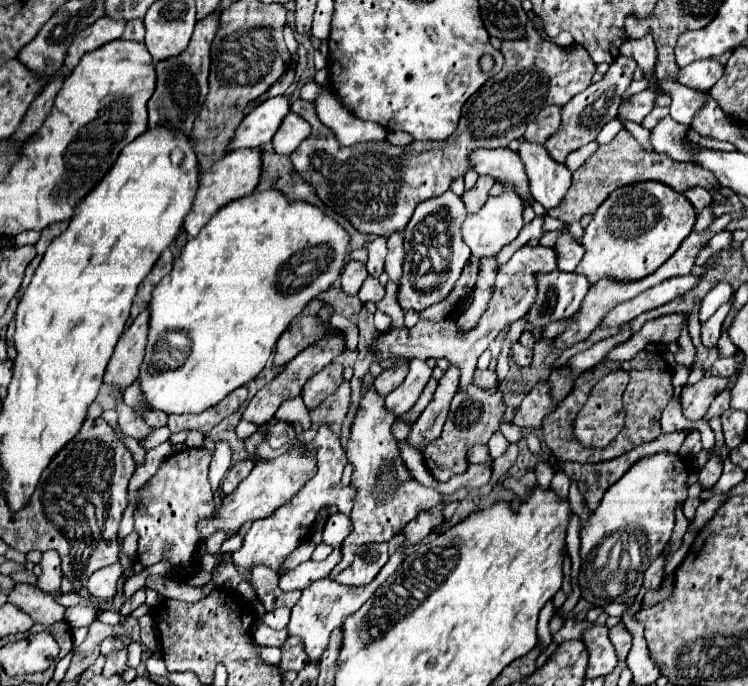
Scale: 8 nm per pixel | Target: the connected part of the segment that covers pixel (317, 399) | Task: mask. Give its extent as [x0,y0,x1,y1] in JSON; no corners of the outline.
[302,363,342,411]

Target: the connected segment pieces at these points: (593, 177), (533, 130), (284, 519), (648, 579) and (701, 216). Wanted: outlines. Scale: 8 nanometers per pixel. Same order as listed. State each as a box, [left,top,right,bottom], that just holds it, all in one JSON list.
[[548,129,726,223],[524,105,562,143],[232,425,354,573],[644,555,664,591],[694,205,716,233]]

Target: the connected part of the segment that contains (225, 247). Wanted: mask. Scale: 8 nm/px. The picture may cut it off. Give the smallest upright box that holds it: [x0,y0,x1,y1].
[140,189,350,413]

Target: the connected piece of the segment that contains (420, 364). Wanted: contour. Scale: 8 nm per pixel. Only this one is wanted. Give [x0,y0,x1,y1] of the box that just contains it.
[386,357,432,417]

